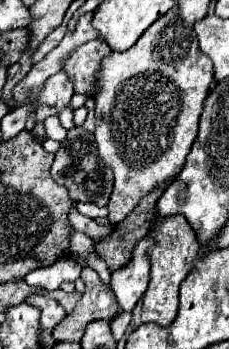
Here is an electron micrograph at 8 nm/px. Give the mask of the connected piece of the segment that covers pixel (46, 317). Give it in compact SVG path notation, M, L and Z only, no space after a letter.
M31 295L27 299L27 303L35 305L41 309L41 319L39 319L39 329L41 331L51 331L65 319L65 311L63 307L55 301L55 299L49 299L49 297L43 297L43 295Z

